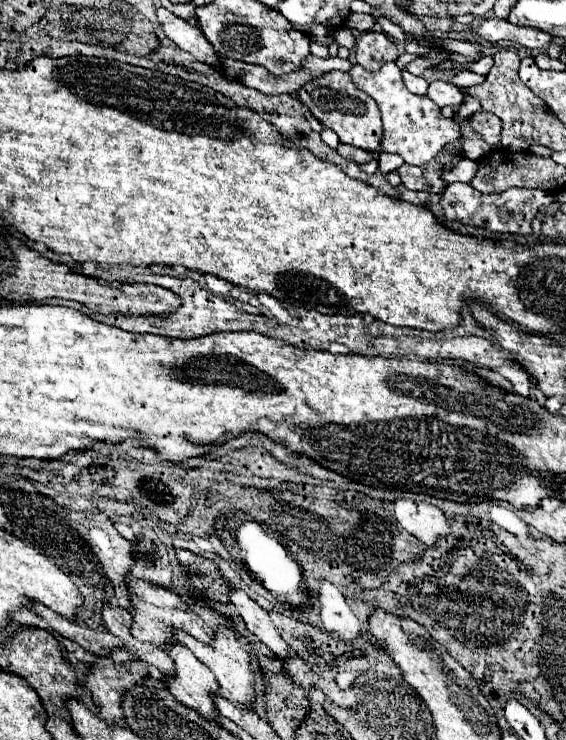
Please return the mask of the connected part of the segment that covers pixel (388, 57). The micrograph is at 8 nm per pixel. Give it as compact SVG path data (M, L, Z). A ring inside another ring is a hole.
M363 32L355 44L357 64L361 64L369 72L377 72L383 64L397 60L399 48L385 32Z

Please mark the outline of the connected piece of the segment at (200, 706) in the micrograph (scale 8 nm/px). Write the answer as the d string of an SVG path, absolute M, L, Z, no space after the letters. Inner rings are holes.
M177 640L173 644L167 644L165 650L175 662L173 682L165 684L167 690L185 706L197 710L201 716L217 720L215 704L211 700L211 694L217 692L213 672L205 664L201 664L185 644L179 644Z

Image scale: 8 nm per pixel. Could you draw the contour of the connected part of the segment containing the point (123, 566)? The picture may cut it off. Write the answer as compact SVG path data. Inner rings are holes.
M65 510L67 514L67 520L69 524L85 538L85 542L93 548L95 556L99 558L103 570L107 572L113 588L115 588L115 594L117 594L117 602L121 608L129 608L129 596L127 596L127 590L125 590L125 576L129 574L129 566L133 562L133 548L131 544L117 532L117 528L113 526L113 522L101 512L101 510L95 510L95 512L73 512L73 510Z

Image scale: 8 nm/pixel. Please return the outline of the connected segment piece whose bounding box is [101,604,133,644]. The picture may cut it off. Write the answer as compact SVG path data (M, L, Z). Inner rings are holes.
M107 604L101 614L103 614L105 628L107 628L111 634L115 634L115 636L119 636L119 638L123 638L123 640L127 640L127 642L133 644L133 638L131 638L131 634L129 634L129 626L131 626L131 614L129 614L129 612L123 614L123 610L121 610L119 606Z

